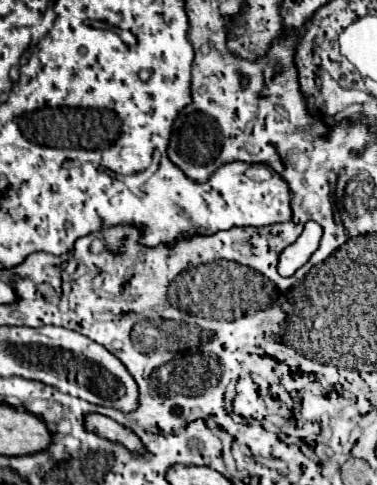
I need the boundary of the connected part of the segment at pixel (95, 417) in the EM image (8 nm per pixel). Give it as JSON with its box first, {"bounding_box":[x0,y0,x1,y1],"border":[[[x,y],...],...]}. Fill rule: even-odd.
{"bounding_box":[83,413,143,453],"border":[[[99,413],[85,415],[83,425],[87,427],[87,431],[91,431],[91,433],[95,433],[99,437],[105,437],[109,441],[121,443],[133,453],[141,453],[143,451],[143,443],[137,439],[137,435],[133,435],[129,429],[125,429],[123,425],[115,423],[113,419],[109,419],[105,415],[99,415]]]}

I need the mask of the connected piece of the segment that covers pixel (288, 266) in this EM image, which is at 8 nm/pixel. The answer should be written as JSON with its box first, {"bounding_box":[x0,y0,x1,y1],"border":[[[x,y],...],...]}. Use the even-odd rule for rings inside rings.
{"bounding_box":[277,221,323,277],"border":[[[308,221],[297,241],[279,255],[279,265],[277,265],[279,275],[289,277],[295,273],[295,269],[299,269],[301,265],[307,263],[319,246],[322,234],[323,231],[319,224]]]}

